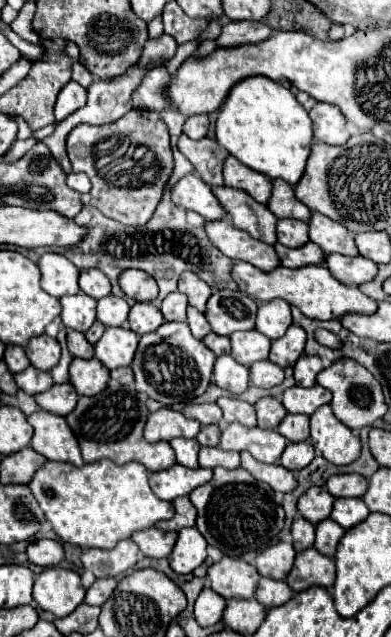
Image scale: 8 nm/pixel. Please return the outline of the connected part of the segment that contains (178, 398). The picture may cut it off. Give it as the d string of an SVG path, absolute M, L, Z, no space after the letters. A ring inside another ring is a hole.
M165 322L155 332L141 336L131 370L139 392L161 402L163 406L171 406L177 402L191 402L207 390L215 358L217 356L201 340L191 336L185 322Z

